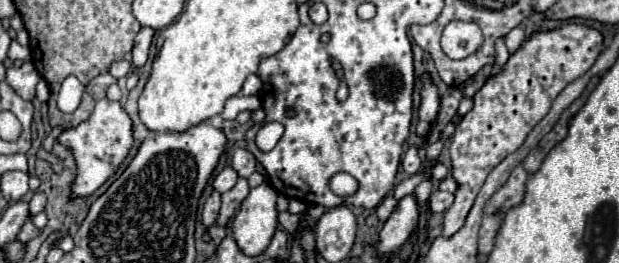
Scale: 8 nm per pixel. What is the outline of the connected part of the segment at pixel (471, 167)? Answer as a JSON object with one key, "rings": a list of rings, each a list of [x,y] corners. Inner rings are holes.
{"rings":[[[564,25],[556,31],[536,33],[510,55],[504,71],[498,77],[488,79],[474,95],[474,107],[460,121],[450,143],[452,177],[460,187],[454,193],[456,199],[452,207],[444,215],[444,237],[452,237],[462,229],[488,173],[524,143],[534,125],[548,113],[558,93],[594,65],[600,49],[602,35],[584,25]]]}

